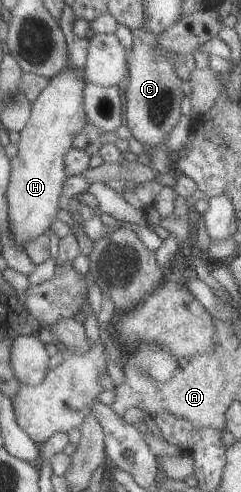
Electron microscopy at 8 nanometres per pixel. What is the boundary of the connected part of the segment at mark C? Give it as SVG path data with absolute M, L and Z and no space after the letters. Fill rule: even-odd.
M140 28L131 29L131 34L132 46L126 58L128 85L124 93L124 123L133 139L146 149L142 159L158 175L173 167L168 163L173 163L174 155L163 145L163 140L181 115L179 103L186 94L185 83L174 72L178 60L157 50L157 36Z

